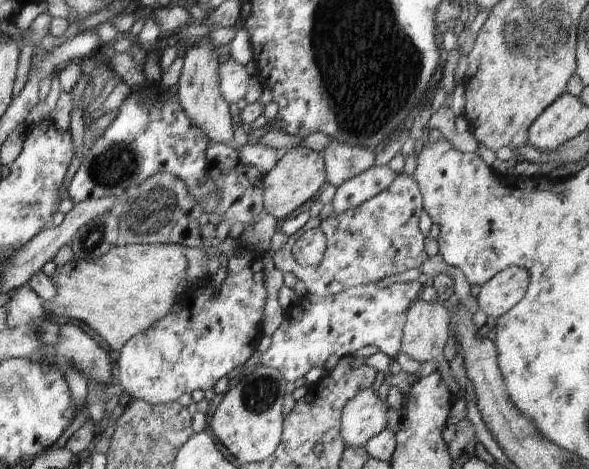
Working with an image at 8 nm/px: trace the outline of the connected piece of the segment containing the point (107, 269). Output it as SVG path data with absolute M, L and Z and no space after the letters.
M121 242L95 261L73 259L64 267L58 268L52 277L56 296L48 302L45 301L47 317L56 314L82 321L103 337L110 348L120 352L132 337L150 330L154 323L171 313L174 301L179 297L176 289L187 275L188 263L184 249L183 246L173 244L139 245Z

